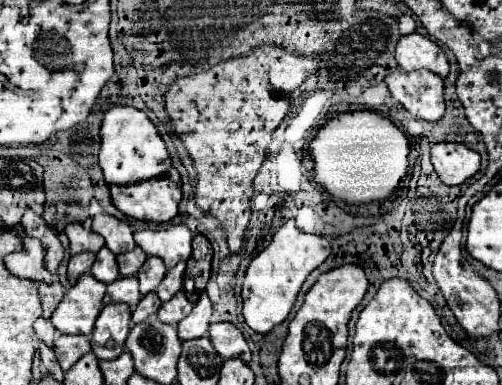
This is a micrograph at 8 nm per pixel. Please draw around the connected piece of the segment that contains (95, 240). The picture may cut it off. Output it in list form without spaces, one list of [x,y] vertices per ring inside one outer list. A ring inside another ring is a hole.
[[[80,222],[66,224],[64,228],[68,240],[70,240],[70,254],[80,254],[80,252],[98,252],[104,246],[104,238],[92,230],[86,230]]]

